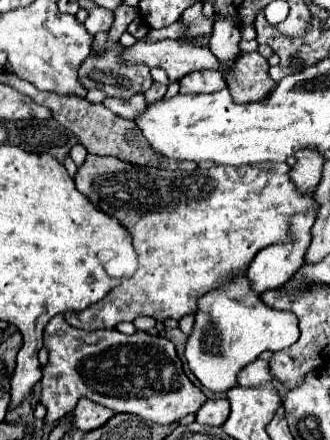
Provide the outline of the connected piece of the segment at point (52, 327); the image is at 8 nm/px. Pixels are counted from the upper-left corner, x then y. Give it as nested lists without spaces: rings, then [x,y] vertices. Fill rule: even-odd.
[[[56,314],[44,328],[44,348],[48,348],[48,366],[42,370],[42,398],[40,402],[46,406],[46,422],[56,422],[68,412],[74,410],[80,398],[88,398],[100,406],[106,406],[114,412],[136,414],[154,424],[176,424],[184,416],[194,414],[204,402],[206,396],[200,388],[196,388],[182,370],[182,362],[176,356],[174,344],[164,336],[152,336],[148,332],[136,332],[126,336],[118,330],[80,330],[72,328],[64,322],[62,314]]]

